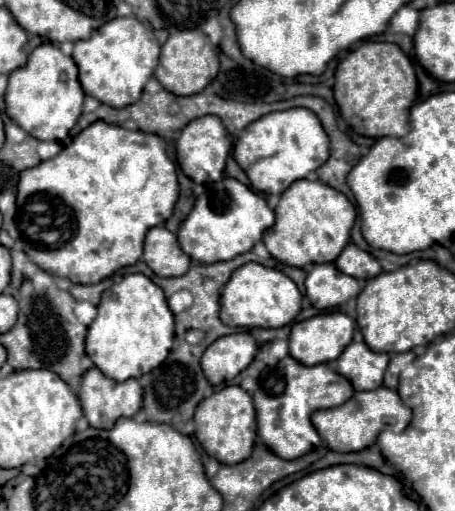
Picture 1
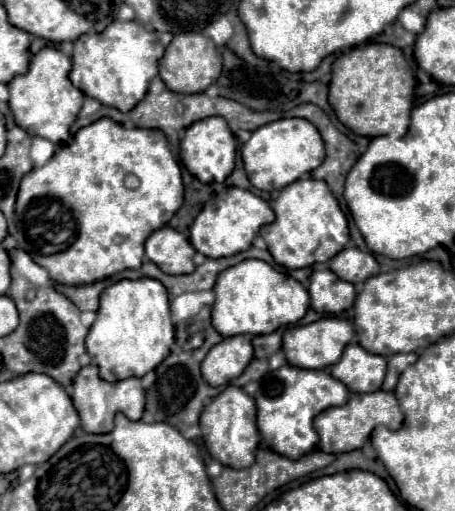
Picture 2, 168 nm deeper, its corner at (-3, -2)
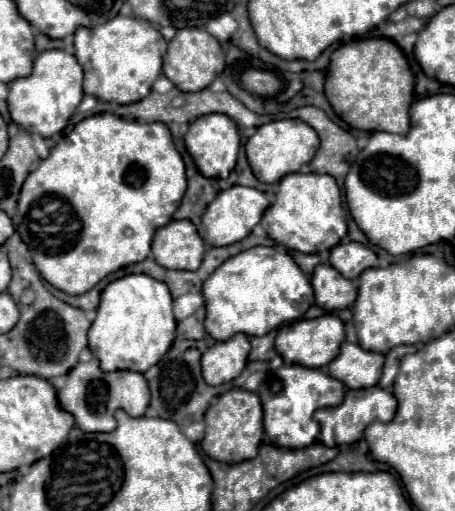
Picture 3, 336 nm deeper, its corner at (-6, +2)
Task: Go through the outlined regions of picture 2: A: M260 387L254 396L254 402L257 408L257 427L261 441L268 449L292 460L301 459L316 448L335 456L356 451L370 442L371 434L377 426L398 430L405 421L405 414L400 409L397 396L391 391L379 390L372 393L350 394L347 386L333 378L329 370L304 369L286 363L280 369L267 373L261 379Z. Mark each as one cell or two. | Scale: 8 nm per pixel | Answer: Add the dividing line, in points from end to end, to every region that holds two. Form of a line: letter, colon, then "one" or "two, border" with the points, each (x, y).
A: two, border (350, 394), (344, 404), (322, 410), (311, 421), (312, 430), (319, 439), (318, 447)

